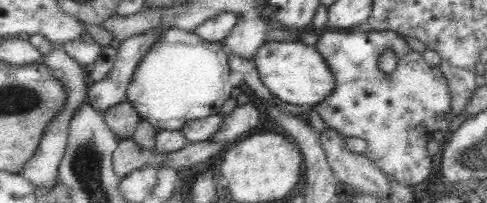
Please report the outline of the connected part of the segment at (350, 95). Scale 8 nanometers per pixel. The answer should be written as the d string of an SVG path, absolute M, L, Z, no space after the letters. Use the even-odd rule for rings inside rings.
M326 29L325 32L319 32L319 37L314 46L317 48L317 51L321 54L321 57L324 59L324 62L327 64L328 70L333 74L334 86L330 91L330 94L327 94L322 100L321 103L317 104L319 116L325 121L325 124L333 127L333 130L341 133L345 138L362 138L367 140L369 144L364 155L373 162L373 164L389 179L395 179L401 184L407 187L421 187L422 184L427 180L428 175L431 173L431 155L427 151L427 141L432 139L432 135L437 130L447 130L453 118L456 116L453 112L452 101L449 93L449 82L446 81L445 74L442 73L441 69L438 66L431 66L421 52L417 52L407 44L405 37L400 33L397 33L393 30L373 30L369 32L360 31L359 29L347 29L343 31L341 29ZM385 46L391 46L397 54L399 54L399 63L397 67L391 73L385 73L377 67L377 58L379 57L382 49Z

